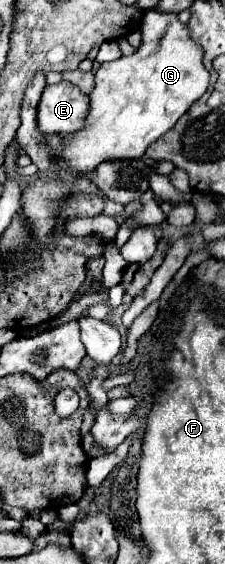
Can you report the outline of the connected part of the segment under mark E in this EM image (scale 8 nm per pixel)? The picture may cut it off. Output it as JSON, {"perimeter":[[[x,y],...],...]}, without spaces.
{"perimeter":[[[68,81],[46,85],[38,101],[38,129],[48,133],[72,133],[84,127],[88,111],[86,95]]]}

